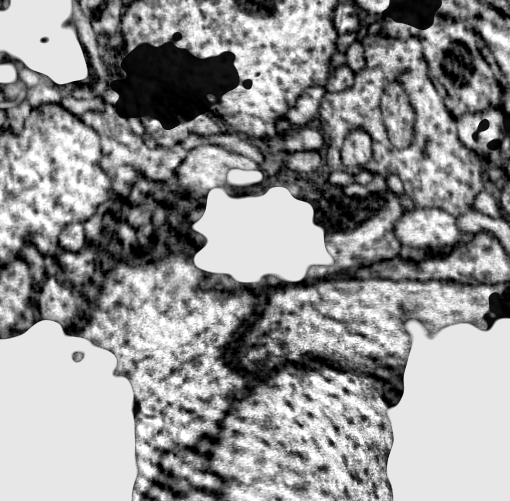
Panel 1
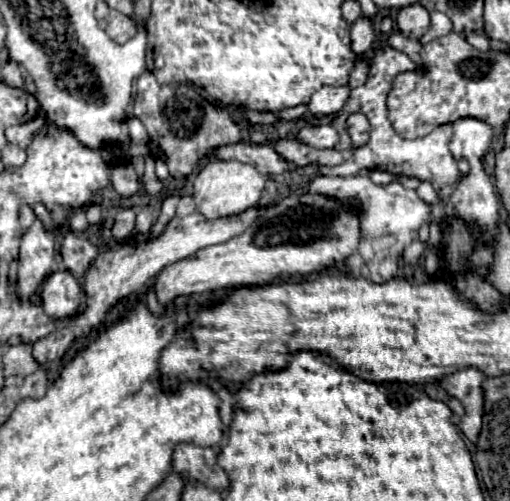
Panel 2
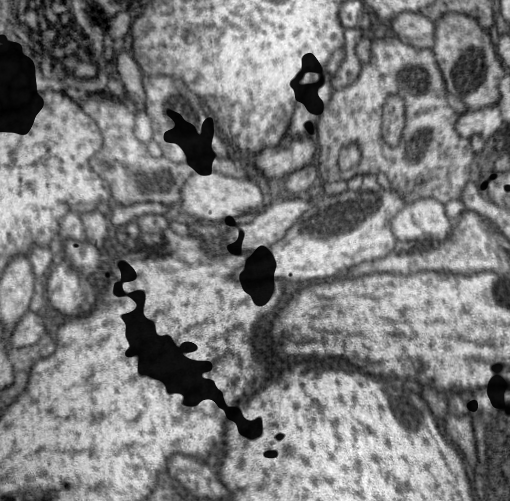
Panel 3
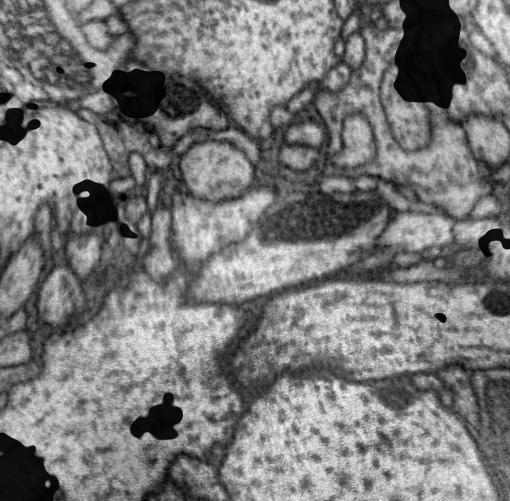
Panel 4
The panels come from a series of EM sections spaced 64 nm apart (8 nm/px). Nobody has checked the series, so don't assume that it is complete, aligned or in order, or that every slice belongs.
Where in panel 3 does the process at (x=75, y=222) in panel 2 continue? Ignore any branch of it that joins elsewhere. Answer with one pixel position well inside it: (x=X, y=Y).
(x=72, y=229)

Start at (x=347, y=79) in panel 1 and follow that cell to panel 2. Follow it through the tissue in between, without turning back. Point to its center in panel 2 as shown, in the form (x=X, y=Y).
(x=326, y=102)

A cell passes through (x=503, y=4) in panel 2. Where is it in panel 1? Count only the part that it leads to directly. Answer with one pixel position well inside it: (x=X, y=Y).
(x=509, y=47)

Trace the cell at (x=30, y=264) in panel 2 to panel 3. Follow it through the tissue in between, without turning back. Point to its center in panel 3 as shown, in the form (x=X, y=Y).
(x=16, y=288)

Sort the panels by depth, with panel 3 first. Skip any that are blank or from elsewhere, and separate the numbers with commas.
3, 1, 4, 2

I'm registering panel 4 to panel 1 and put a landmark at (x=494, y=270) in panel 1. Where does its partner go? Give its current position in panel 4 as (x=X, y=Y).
(x=481, y=272)

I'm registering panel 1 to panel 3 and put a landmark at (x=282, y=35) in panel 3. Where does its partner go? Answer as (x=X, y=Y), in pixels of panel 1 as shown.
(x=270, y=48)

